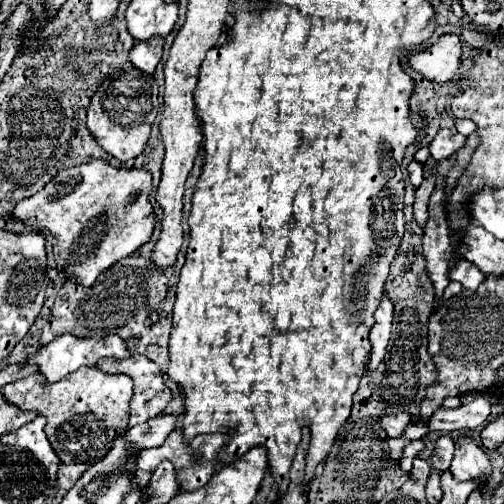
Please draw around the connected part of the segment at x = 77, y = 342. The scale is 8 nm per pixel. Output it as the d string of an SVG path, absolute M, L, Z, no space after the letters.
M63 334L57 340L49 342L47 346L39 348L31 354L25 362L39 368L45 378L45 384L53 384L69 372L75 372L81 366L95 366L99 358L127 358L131 352L125 348L125 342L119 336L105 336L105 338L75 338L71 334Z

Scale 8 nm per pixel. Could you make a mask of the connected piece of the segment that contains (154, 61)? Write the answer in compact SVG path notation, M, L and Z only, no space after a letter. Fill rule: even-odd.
M155 36L145 42L137 42L129 52L131 64L145 74L155 72L161 56L163 56L163 38L161 36Z

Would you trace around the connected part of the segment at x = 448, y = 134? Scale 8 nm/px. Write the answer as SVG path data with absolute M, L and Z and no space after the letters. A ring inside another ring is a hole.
M443 128L437 132L429 150L435 160L443 160L443 158L449 158L453 152L457 152L463 144L465 144L465 136L461 136L455 128L449 128L449 130Z

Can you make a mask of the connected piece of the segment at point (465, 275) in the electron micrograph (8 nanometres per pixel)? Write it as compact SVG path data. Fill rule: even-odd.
M461 258L457 264L451 266L449 280L457 280L457 282L463 284L463 288L475 290L485 280L485 274L479 272L479 268L475 268L471 262L467 262L467 260Z

